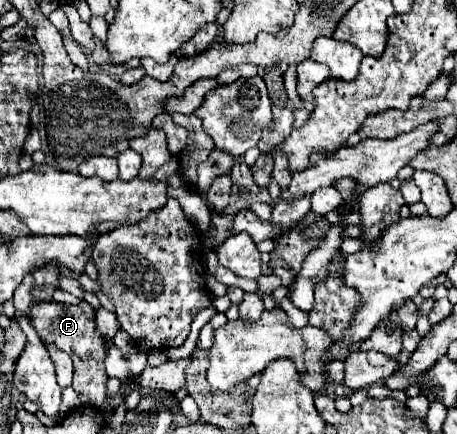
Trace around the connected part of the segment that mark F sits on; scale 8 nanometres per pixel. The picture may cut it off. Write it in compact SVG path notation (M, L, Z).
M39 302L29 312L31 324L41 336L43 342L53 342L59 350L67 352L73 360L75 376L73 376L73 390L77 392L79 400L89 406L101 406L105 402L105 340L95 328L95 310L89 302L81 302L77 306L57 304L57 302Z

